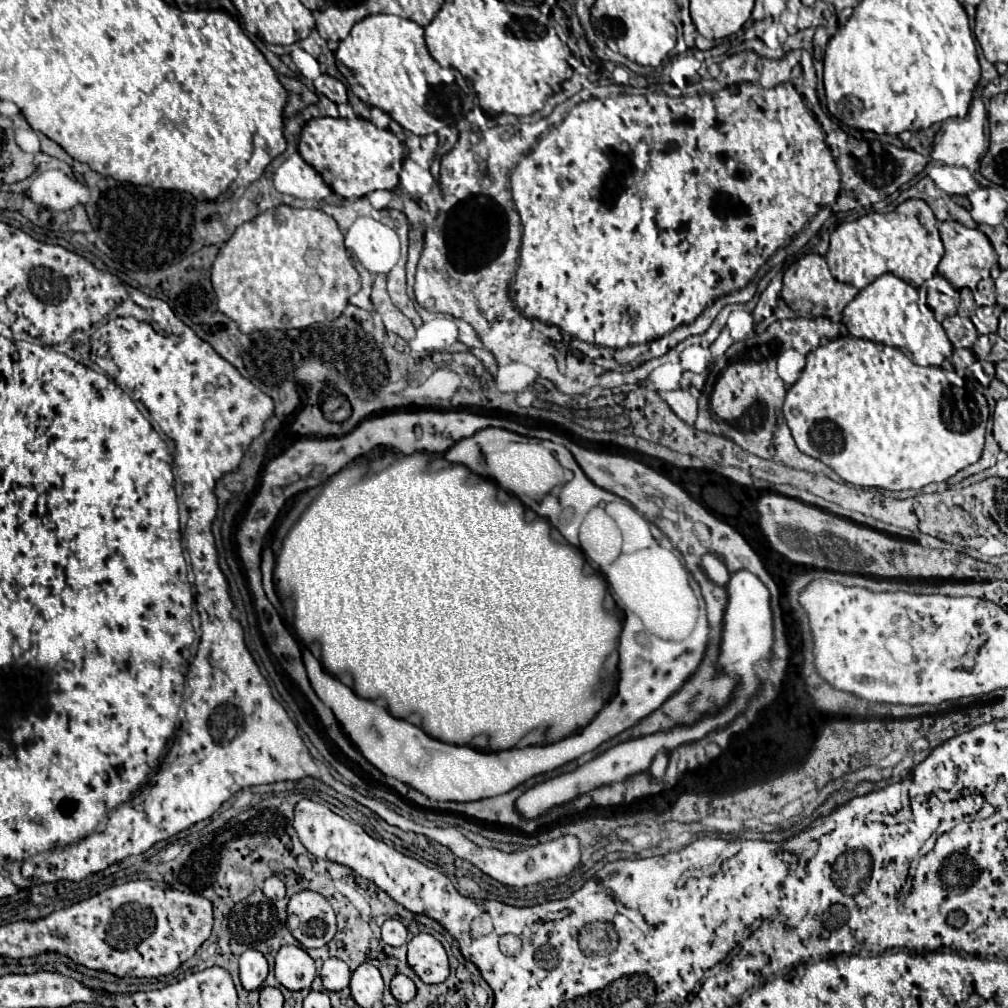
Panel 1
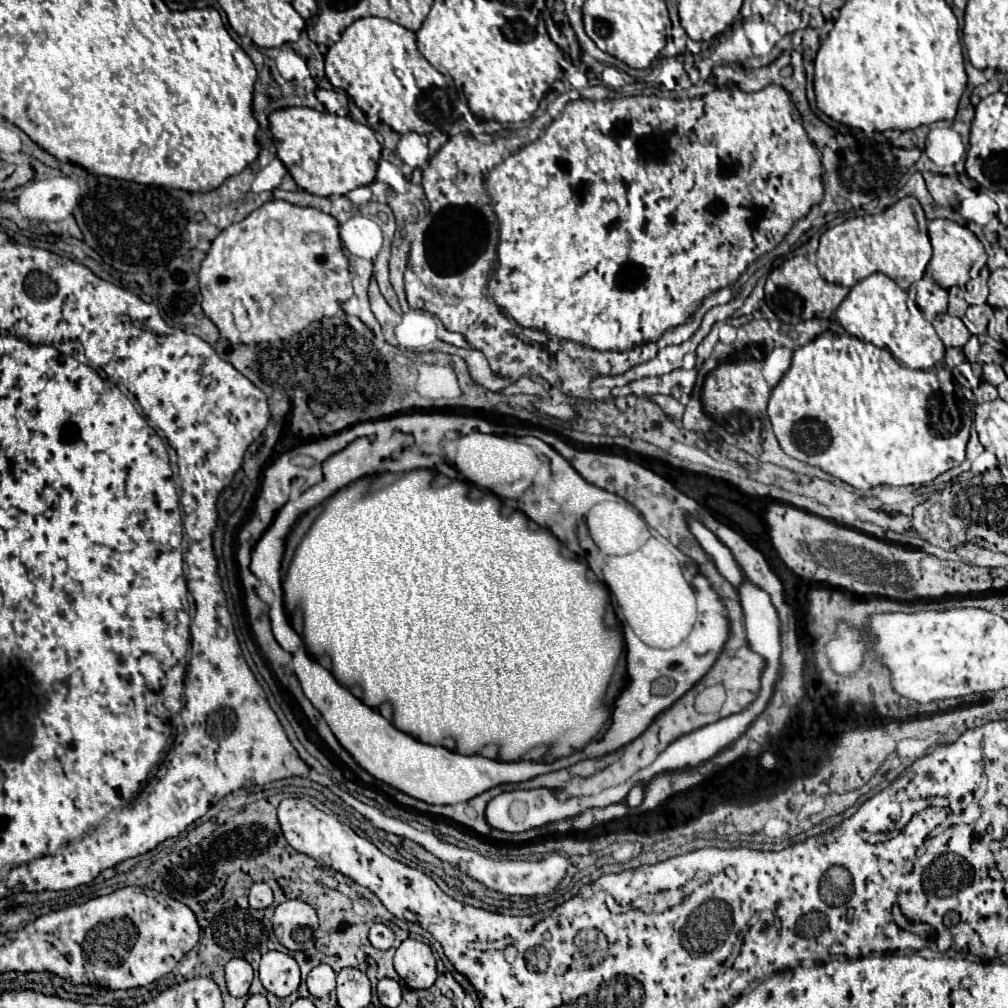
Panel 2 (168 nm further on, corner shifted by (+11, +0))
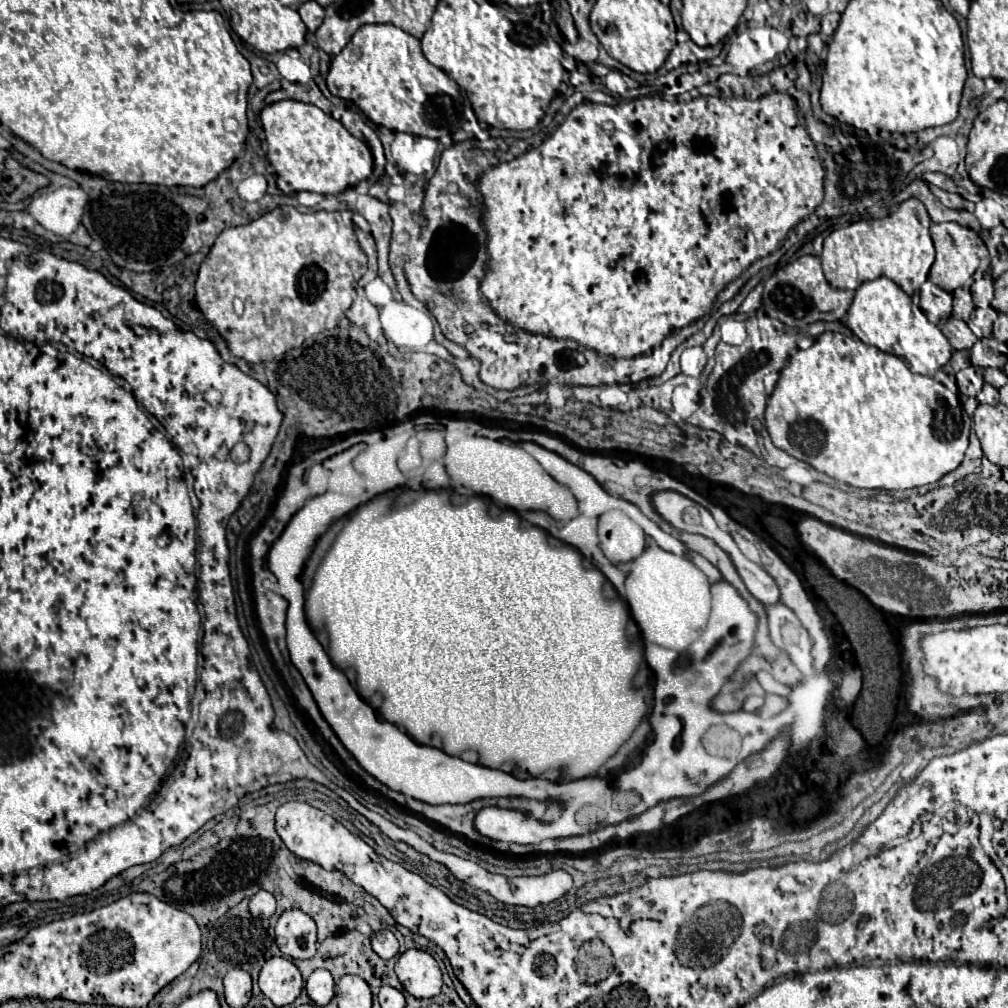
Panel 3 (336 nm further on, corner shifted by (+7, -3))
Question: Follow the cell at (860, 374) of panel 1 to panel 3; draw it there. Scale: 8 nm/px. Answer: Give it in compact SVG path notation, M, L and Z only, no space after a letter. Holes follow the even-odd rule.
M836 332L820 334L808 350L796 350L790 356L788 366L780 372L776 388L770 394L764 420L766 420L766 430L772 438L772 442L780 450L788 452L790 456L810 464L818 472L824 472L838 482L846 482L848 486L854 486L854 488L882 488L882 490L906 490L906 488L932 484L932 482L940 480L944 474L956 470L960 466L962 458L964 458L966 448L968 448L968 434L970 434L970 424L972 424L968 414L964 412L958 396L952 394L944 384L936 382L930 376L920 376L920 374L910 372L908 366L894 354L886 354L886 352L874 348L874 346L868 346L868 344L860 342L854 336L844 336L844 334L836 334Z

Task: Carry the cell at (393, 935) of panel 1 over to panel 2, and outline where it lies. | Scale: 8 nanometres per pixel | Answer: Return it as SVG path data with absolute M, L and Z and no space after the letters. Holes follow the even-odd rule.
M374 923L374 925L370 927L370 943L372 943L376 949L382 949L382 951L390 949L392 943L394 943L394 933L392 933L392 929L390 929L388 925L384 925L384 923Z

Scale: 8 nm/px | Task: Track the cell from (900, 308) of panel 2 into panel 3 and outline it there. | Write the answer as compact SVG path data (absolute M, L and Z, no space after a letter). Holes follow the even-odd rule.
M886 276L864 282L856 290L856 298L848 310L846 324L864 344L876 346L882 352L890 352L902 358L914 374L934 376L934 372L942 368L952 354L952 346L946 336L928 321L918 306L914 306L912 297Z

